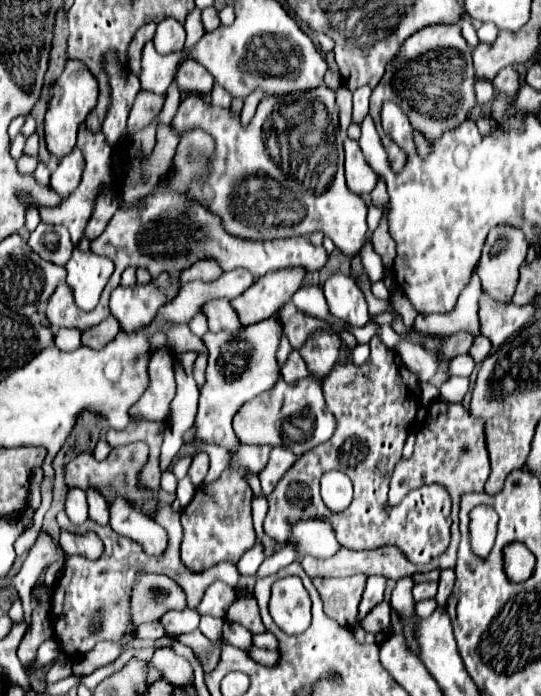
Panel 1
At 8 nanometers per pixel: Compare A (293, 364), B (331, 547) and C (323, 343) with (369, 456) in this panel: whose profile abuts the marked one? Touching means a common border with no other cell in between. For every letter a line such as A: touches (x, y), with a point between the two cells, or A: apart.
A: apart
B: touches (317, 517)
C: touches (330, 370)

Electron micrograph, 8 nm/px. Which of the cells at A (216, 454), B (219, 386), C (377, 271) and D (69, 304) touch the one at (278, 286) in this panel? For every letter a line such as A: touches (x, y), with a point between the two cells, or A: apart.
A: apart
B: touches (260, 320)
C: apart
D: touches (283, 269)

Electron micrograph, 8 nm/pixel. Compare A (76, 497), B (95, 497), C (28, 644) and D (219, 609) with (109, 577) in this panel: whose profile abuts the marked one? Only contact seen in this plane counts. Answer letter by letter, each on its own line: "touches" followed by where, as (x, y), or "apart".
A: touches (73, 521)
B: touches (96, 522)
C: touches (51, 619)
D: touches (209, 585)

